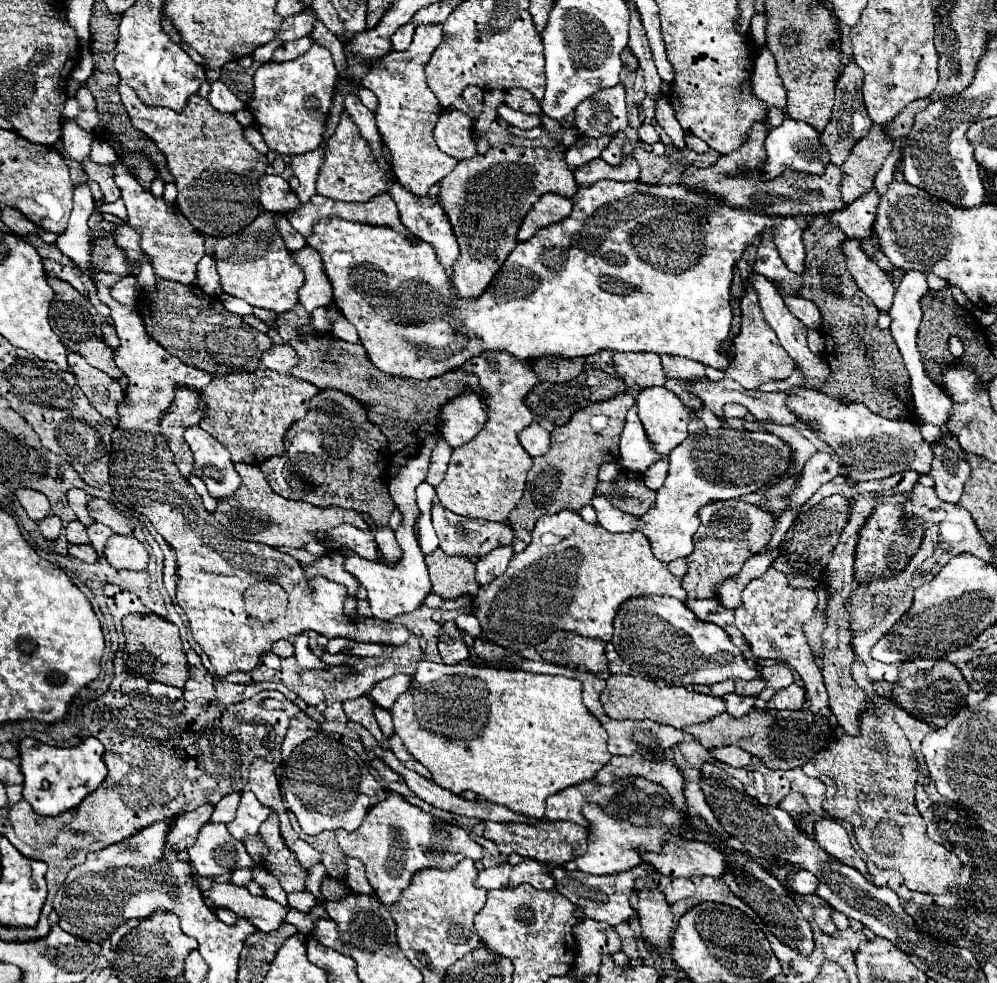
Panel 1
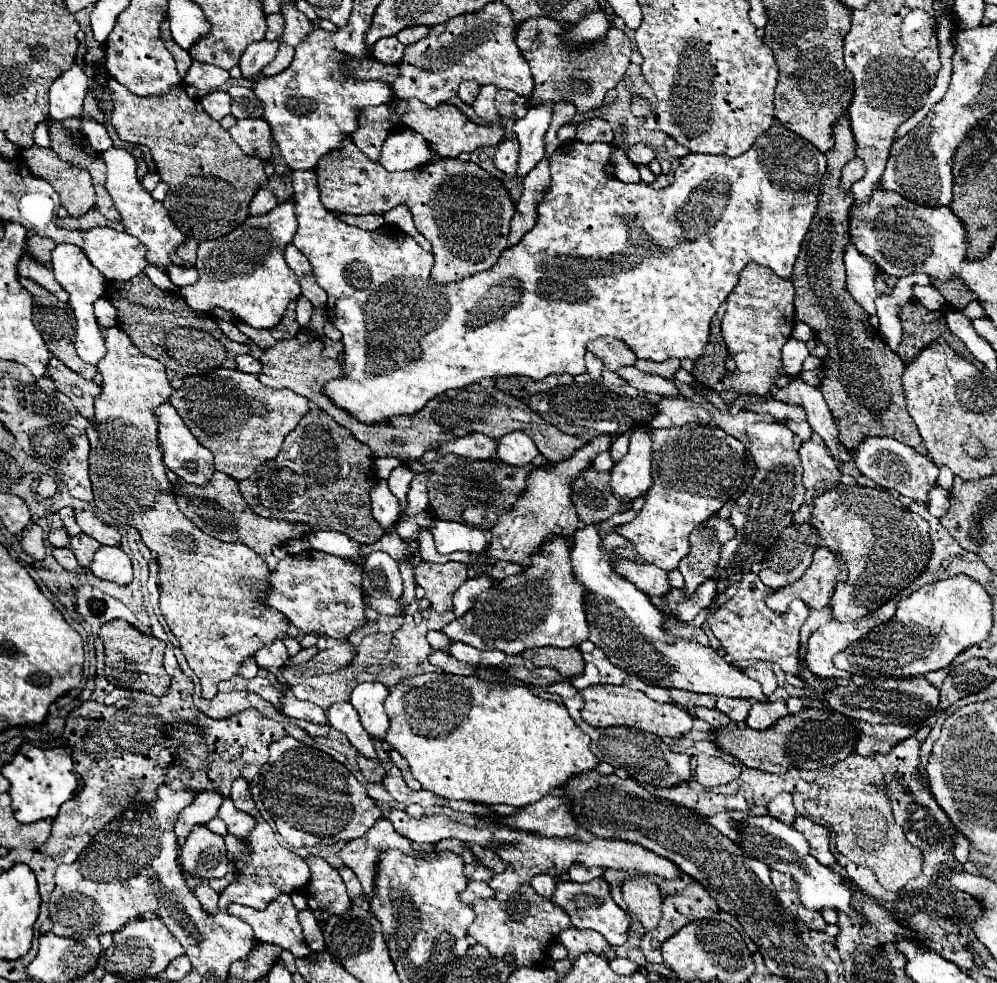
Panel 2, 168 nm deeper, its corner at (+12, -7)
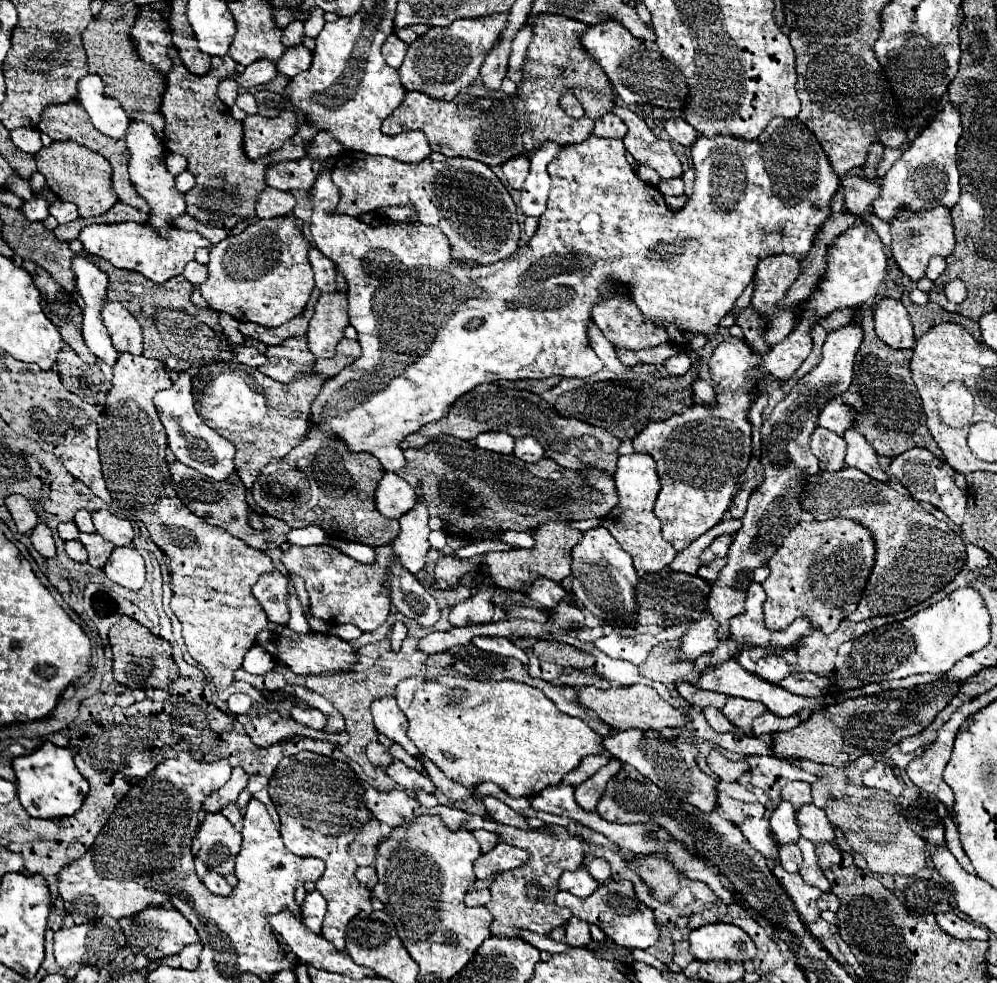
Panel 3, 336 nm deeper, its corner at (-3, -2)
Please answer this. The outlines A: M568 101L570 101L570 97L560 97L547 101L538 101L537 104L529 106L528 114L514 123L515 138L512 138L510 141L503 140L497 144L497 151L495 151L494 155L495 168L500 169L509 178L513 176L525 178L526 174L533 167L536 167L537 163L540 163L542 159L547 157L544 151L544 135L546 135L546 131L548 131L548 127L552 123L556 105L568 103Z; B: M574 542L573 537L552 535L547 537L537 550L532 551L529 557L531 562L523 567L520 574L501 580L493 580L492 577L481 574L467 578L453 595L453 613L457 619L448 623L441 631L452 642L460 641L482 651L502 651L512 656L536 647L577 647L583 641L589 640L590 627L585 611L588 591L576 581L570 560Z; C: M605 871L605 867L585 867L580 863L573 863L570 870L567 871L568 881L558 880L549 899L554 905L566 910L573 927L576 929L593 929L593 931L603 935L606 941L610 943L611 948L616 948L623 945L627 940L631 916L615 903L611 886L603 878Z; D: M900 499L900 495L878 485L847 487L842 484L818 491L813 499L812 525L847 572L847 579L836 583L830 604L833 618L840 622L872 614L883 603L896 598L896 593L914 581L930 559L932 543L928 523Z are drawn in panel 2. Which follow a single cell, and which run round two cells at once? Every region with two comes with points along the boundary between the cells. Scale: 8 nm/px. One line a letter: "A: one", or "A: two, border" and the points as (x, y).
A: two, border (515, 137), (519, 143), (515, 170), (517, 175)
B: two, border (493, 580), (491, 585), (457, 618)
C: two, border (602, 877), (598, 876), (585, 882), (568, 880)
D: one

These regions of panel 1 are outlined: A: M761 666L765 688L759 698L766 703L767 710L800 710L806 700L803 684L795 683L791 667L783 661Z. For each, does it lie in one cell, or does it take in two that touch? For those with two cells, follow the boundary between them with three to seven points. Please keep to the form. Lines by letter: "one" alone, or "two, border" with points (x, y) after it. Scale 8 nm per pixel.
A: two, border (794, 683), (792, 682), (787, 687), (780, 689), (767, 703)

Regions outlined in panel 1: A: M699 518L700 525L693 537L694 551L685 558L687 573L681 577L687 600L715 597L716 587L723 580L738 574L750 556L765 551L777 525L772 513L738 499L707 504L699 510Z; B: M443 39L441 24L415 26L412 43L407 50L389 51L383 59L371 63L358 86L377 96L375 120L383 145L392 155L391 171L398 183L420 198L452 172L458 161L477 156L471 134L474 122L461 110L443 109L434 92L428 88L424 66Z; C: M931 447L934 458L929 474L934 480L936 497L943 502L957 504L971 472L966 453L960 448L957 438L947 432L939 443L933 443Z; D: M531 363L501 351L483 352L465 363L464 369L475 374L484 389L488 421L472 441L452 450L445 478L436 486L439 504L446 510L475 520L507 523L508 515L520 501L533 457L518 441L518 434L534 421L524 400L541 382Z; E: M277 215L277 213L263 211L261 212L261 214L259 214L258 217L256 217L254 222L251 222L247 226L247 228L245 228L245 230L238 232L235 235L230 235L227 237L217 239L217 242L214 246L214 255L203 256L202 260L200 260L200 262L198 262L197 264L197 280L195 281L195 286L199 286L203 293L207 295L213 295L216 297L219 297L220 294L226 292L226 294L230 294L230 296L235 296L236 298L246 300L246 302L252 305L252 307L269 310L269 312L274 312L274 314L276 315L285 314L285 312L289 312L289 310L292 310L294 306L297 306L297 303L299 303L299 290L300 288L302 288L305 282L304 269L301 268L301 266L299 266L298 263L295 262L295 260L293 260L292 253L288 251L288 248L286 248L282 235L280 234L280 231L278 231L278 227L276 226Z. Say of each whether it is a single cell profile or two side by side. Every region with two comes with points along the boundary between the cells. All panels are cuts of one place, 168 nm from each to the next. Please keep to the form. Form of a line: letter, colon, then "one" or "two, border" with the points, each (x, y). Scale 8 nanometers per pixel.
A: one
B: two, border (443, 109), (432, 130), (433, 140), (441, 151), (459, 160)
C: one
D: one
E: two, border (213, 256), (219, 278), (219, 286), (223, 291)

